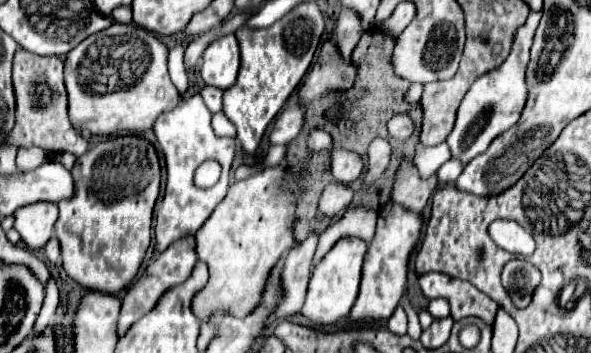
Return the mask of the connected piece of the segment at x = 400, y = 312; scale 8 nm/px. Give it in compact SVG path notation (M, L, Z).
M399 305L395 309L395 313L391 315L391 319L387 321L387 329L395 333L395 335L405 335L407 333L408 318L405 309Z

